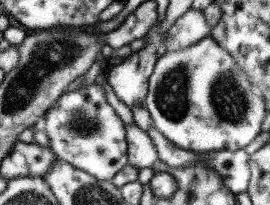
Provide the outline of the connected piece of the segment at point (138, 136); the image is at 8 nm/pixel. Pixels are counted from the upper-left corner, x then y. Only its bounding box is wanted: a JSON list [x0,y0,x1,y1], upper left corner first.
[126,123,159,169]

